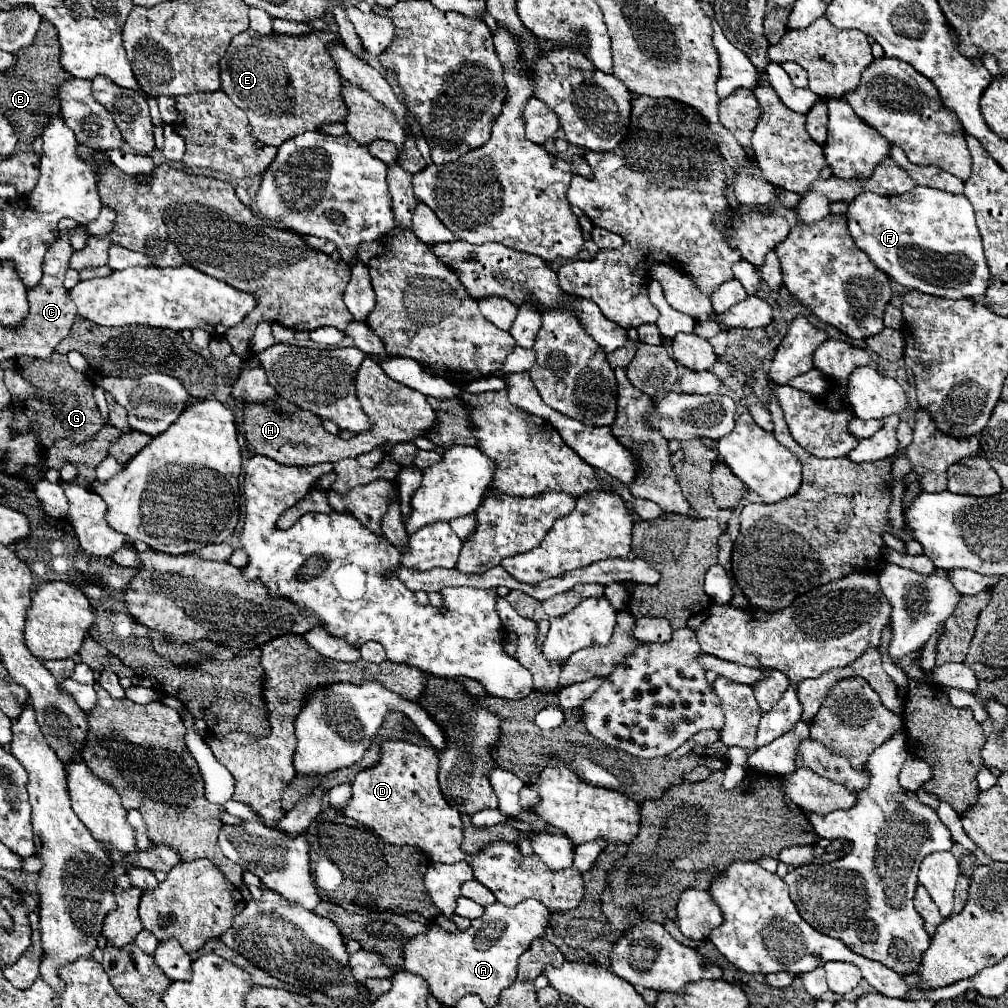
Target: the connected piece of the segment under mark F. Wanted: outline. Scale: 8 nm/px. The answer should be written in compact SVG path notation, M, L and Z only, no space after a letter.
M920 185L894 197L860 193L844 215L856 247L902 287L946 299L974 299L986 293L990 271L974 209L964 195Z

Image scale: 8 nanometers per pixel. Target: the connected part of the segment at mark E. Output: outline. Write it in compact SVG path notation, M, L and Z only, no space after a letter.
M254 29L238 33L220 61L220 83L222 91L248 115L254 137L266 145L280 147L284 141L304 131L320 131L328 123L346 121L346 103L342 99L342 77L328 51L328 45L338 43L334 31L304 33L304 35L258 35Z

